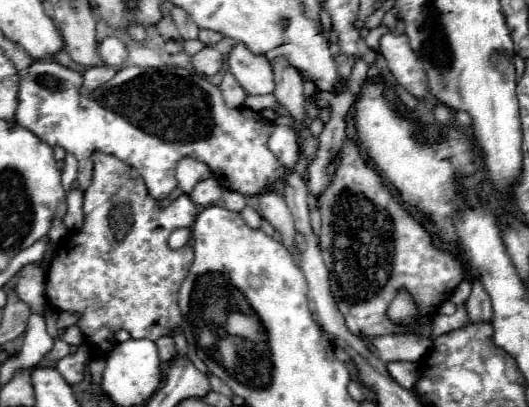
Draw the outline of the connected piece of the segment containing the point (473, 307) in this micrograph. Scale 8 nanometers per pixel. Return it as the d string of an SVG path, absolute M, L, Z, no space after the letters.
M479 279L473 281L473 293L467 299L467 313L471 321L491 321L493 317L493 307L491 307L491 299L483 287L483 283Z

